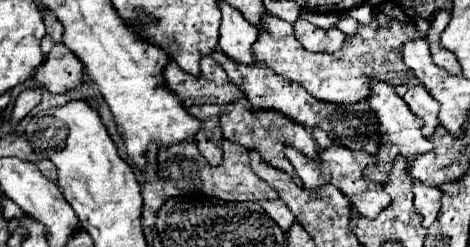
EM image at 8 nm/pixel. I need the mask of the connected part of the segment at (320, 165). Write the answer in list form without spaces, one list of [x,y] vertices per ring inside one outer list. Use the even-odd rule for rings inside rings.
[[[332,146],[324,152],[320,152],[320,162],[316,160],[310,160],[306,158],[304,154],[300,154],[298,150],[294,148],[284,148],[284,154],[288,156],[288,160],[292,162],[292,166],[296,168],[296,174],[300,176],[300,180],[304,182],[304,188],[308,190],[314,190],[316,186],[324,186],[324,184],[334,184],[350,202],[352,206],[358,210],[360,216],[364,218],[376,218],[390,202],[392,198],[384,192],[384,188],[376,182],[368,182],[364,180],[364,168],[370,166],[370,164],[376,164],[376,158],[372,158],[370,154],[364,154],[364,152],[352,152],[348,148],[342,148],[342,146]]]

